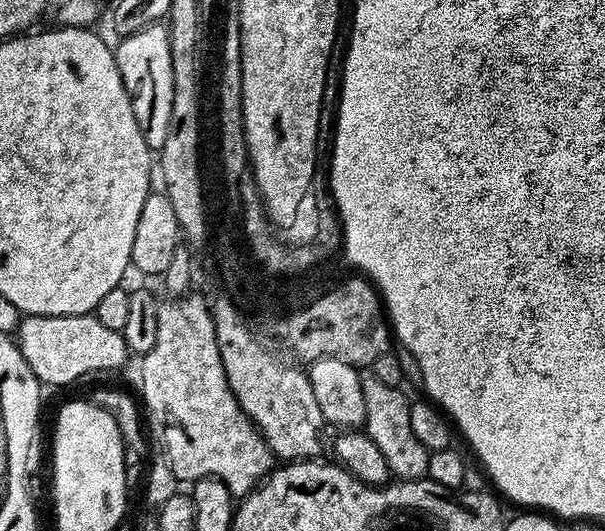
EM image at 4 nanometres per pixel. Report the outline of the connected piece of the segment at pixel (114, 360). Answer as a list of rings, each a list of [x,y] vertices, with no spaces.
[[[28,314],[20,321],[17,345],[21,356],[33,368],[40,383],[51,386],[67,386],[86,374],[98,370],[119,370],[129,359],[129,351],[122,333],[105,328],[101,320],[91,314],[73,316],[37,316]]]

